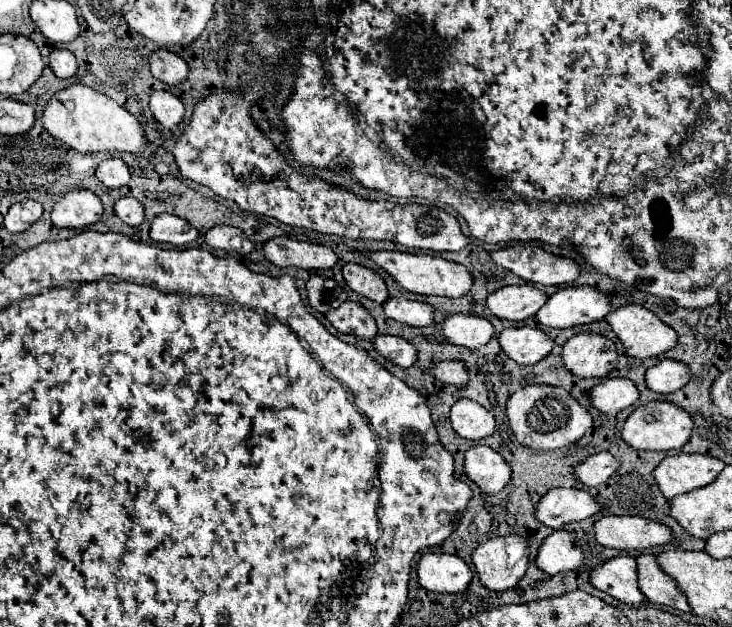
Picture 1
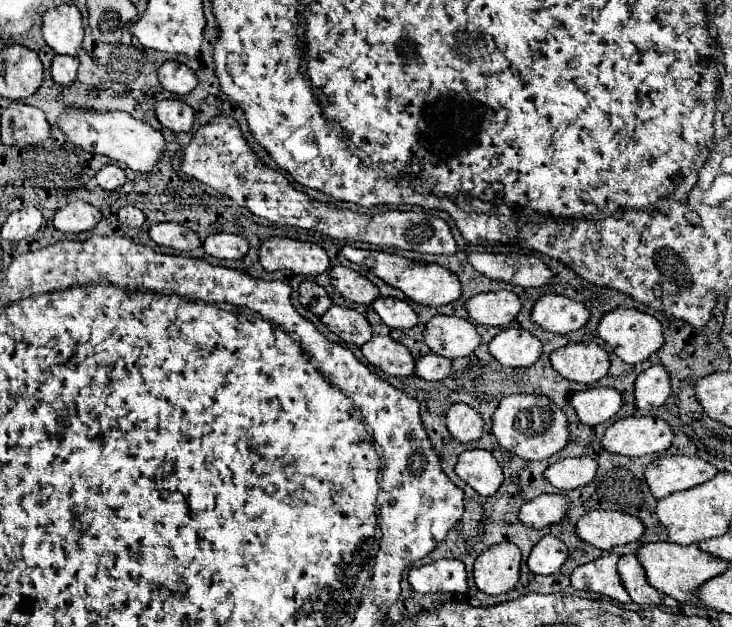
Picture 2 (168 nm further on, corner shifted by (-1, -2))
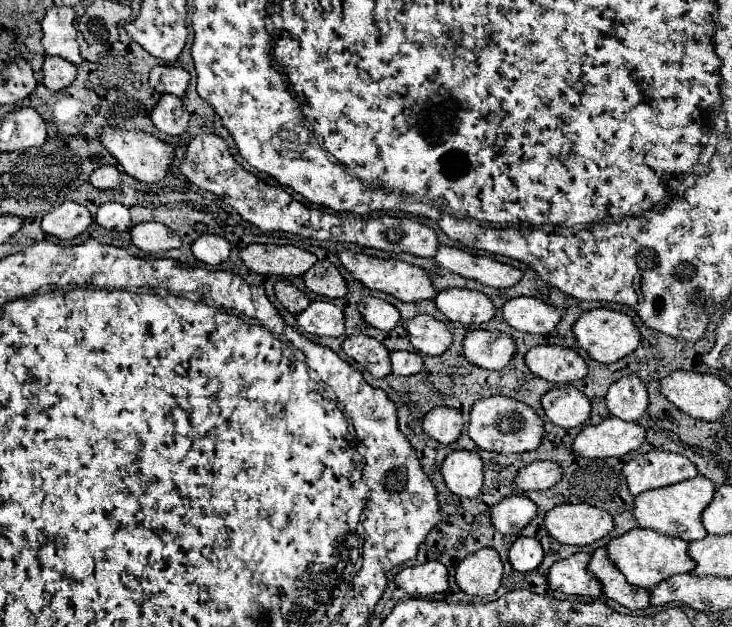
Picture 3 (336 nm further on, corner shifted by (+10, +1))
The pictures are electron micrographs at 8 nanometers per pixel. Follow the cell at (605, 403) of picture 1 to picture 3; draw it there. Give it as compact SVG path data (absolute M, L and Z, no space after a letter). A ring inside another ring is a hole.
M572 386L552 388L542 396L544 414L560 428L576 428L590 416L590 400Z

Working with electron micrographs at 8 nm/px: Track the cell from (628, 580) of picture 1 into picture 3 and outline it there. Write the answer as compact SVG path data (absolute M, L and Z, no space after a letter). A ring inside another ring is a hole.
M574 554L570 558L554 562L548 570L548 588L574 596L598 598L602 590L596 578L590 578L592 574L586 570L588 558L590 554Z

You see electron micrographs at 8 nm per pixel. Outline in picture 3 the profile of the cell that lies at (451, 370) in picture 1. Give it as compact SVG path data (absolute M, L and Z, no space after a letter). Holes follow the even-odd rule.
M390 352L392 374L396 376L410 376L422 370L422 358L414 352Z

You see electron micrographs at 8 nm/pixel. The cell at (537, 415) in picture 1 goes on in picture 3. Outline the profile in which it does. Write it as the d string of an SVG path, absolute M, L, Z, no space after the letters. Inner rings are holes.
M490 396L474 402L470 410L468 422L468 436L476 442L480 450L500 452L500 454L514 454L514 452L528 452L540 446L544 428L540 416L522 402L516 402L508 396Z

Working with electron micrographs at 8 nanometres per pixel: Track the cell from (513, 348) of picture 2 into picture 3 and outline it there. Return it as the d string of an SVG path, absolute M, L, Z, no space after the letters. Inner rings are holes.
M468 330L464 338L464 356L468 362L488 368L500 370L504 368L516 352L516 344L508 334L488 332L488 330Z

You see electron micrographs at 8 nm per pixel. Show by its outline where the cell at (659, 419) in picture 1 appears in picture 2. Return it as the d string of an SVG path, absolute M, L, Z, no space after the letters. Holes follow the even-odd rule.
M655 415L625 417L615 421L603 435L603 449L609 453L643 457L667 451L675 439L671 425Z

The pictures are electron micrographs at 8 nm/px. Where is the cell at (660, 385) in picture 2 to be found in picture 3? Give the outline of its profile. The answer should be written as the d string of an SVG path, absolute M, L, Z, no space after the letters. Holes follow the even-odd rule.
M626 376L608 388L604 400L612 416L634 422L644 414L648 406L648 392L636 376Z

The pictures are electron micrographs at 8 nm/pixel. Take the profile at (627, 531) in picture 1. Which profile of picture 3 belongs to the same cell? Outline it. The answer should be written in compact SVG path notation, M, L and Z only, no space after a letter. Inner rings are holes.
M560 504L544 516L546 532L560 544L586 546L612 532L612 516L588 504Z

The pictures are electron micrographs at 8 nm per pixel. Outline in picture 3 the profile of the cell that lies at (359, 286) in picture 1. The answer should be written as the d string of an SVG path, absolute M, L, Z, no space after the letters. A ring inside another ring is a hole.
M320 260L316 262L316 266L312 266L304 276L304 286L310 288L312 292L326 296L326 298L340 298L346 296L346 282L340 276L340 272L336 270L334 264L330 264L328 260Z

